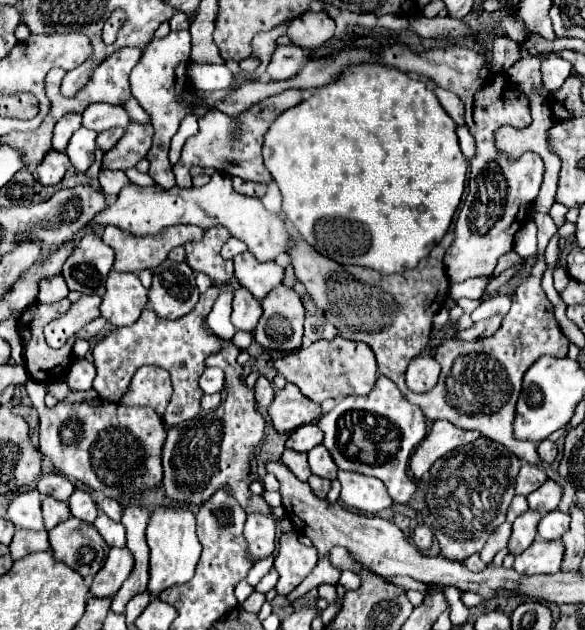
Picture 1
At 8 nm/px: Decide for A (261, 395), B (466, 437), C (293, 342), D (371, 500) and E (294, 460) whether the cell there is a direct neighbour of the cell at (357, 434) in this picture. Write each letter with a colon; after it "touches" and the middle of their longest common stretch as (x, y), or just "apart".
A: apart
B: touches (410, 457)
C: apart
D: touches (376, 478)
E: apart

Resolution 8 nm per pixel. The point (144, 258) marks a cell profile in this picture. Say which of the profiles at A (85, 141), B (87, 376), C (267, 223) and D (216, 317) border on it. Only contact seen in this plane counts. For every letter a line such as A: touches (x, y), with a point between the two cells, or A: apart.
A: apart
B: apart
C: touches (157, 232)
D: apart

